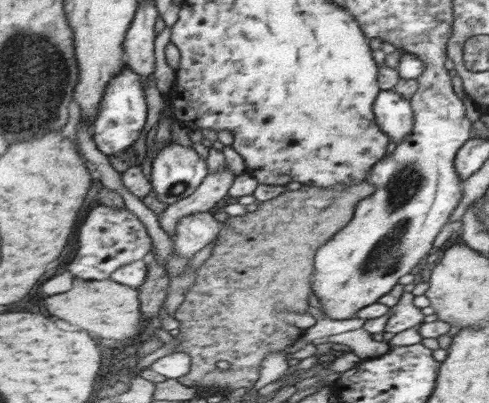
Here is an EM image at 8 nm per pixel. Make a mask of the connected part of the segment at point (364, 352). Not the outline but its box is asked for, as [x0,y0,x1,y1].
[313,328,388,360]

